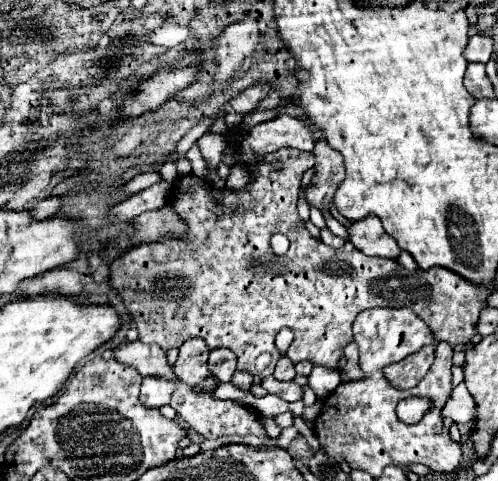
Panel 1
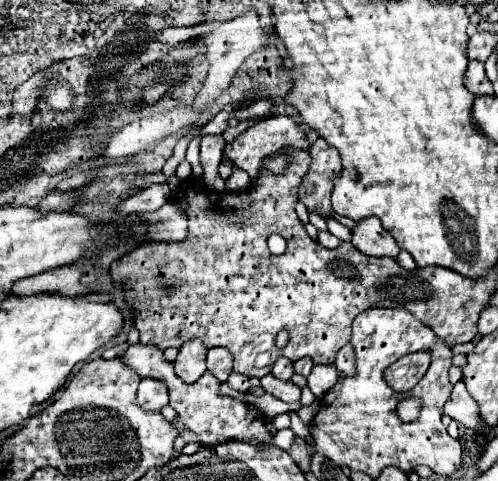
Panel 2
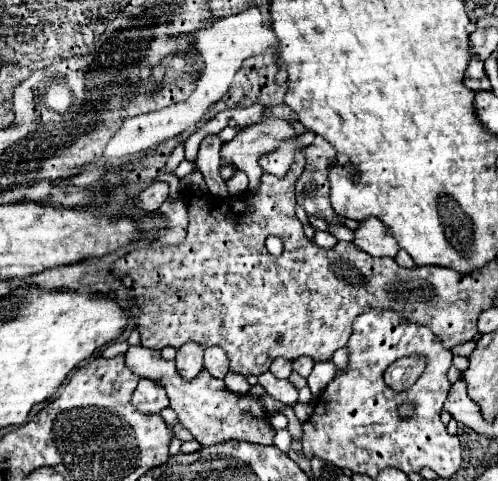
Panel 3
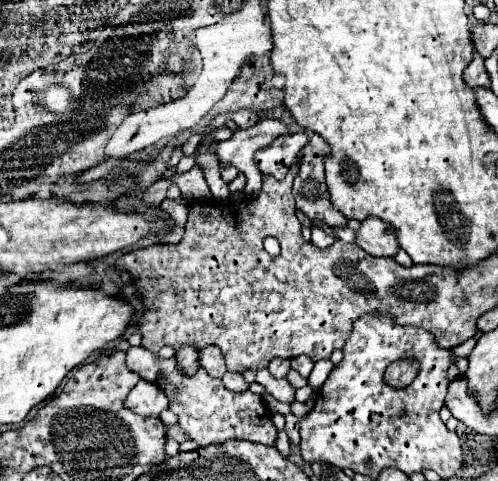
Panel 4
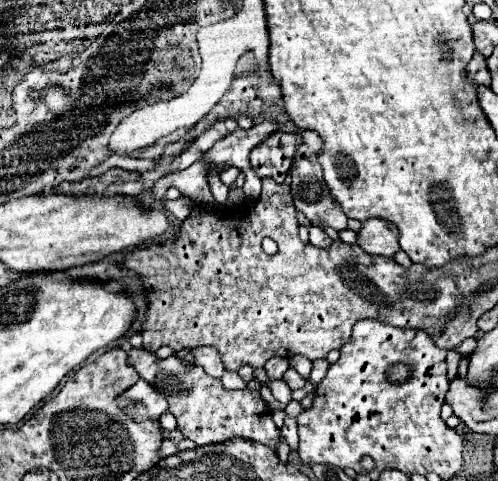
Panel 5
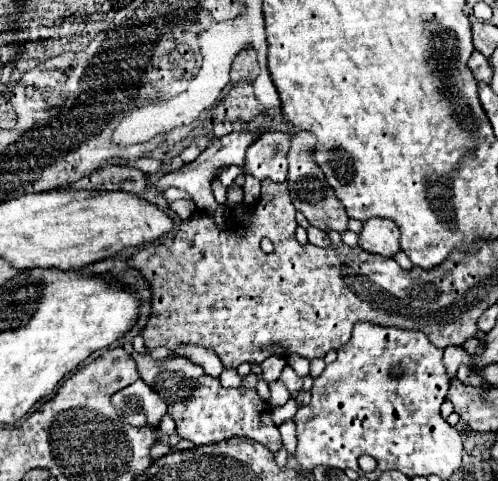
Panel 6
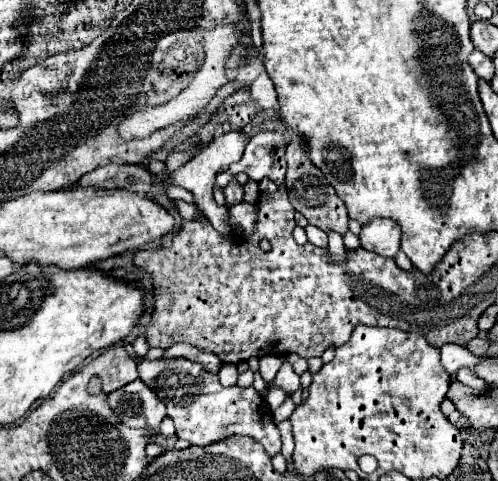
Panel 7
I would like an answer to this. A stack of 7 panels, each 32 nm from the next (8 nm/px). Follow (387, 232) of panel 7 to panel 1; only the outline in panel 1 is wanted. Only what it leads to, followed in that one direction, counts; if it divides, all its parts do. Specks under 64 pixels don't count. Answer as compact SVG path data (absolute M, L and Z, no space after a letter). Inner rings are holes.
M374 214L358 222L352 222L348 226L348 234L350 234L350 242L368 256L382 256L396 260L400 254L396 240L384 232L380 218Z

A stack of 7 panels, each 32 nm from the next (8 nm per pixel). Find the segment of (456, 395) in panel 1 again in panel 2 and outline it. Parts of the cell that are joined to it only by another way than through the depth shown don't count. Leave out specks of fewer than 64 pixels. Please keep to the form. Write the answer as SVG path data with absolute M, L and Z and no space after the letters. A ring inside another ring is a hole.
M458 382L452 390L452 396L450 400L446 402L444 410L442 410L446 416L450 416L452 420L480 432L480 418L476 416L476 402L472 400L472 396L468 394L464 382Z

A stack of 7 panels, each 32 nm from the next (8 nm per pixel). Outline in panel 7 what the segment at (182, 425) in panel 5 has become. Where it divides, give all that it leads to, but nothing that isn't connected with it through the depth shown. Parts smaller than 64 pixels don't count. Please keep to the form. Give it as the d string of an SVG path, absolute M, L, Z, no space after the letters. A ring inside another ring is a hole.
M162 358L162 360L138 360L140 380L154 390L168 408L168 416L176 424L176 434L196 446L220 442L232 434L250 436L260 442L270 456L282 448L280 432L272 420L272 412L266 400L254 388L224 388L216 374L204 370L202 364L188 358Z

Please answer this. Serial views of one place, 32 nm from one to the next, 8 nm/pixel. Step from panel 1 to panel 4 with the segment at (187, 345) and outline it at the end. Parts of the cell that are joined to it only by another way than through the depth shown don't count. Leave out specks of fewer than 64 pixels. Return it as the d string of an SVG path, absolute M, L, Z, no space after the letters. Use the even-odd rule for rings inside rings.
M182 346L176 352L176 360L178 360L178 368L182 370L182 374L192 376L200 368L200 350L196 346Z

